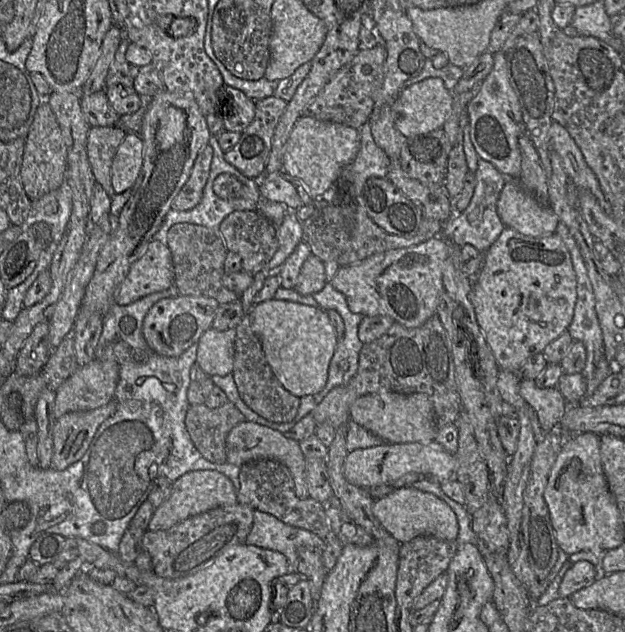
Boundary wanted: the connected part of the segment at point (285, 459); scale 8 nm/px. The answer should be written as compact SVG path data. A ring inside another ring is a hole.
M245 420L234 426L228 433L226 438L226 456L226 463L240 466L248 461L257 459L272 459L284 464L291 472L296 496L300 499L309 498L305 480L307 460L302 453L300 443L287 437L286 434Z

